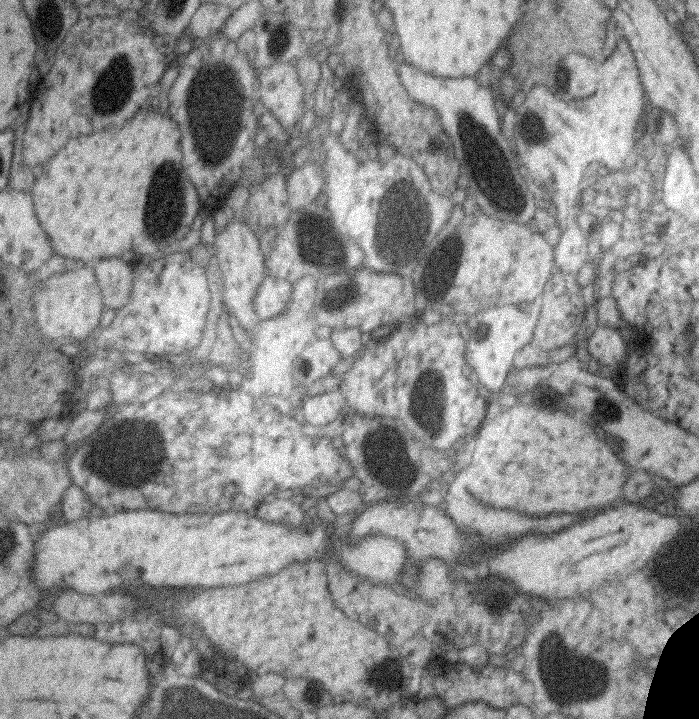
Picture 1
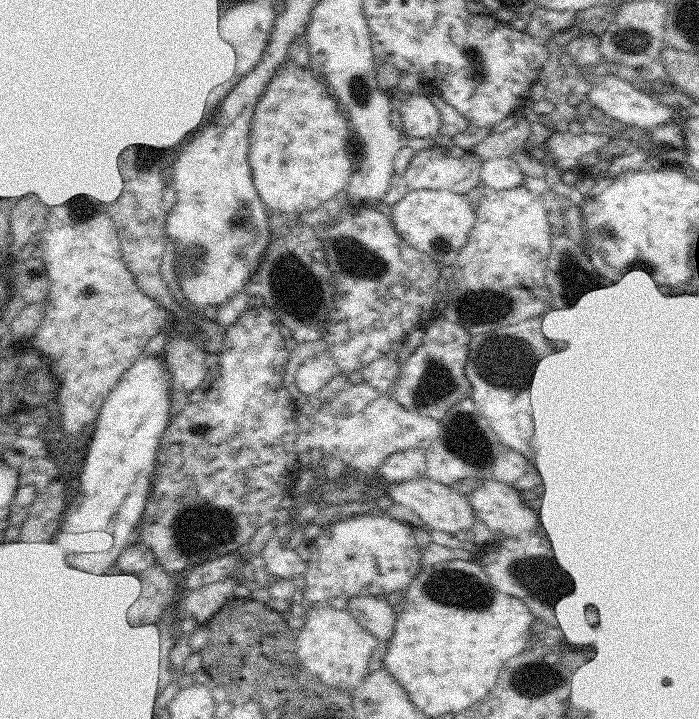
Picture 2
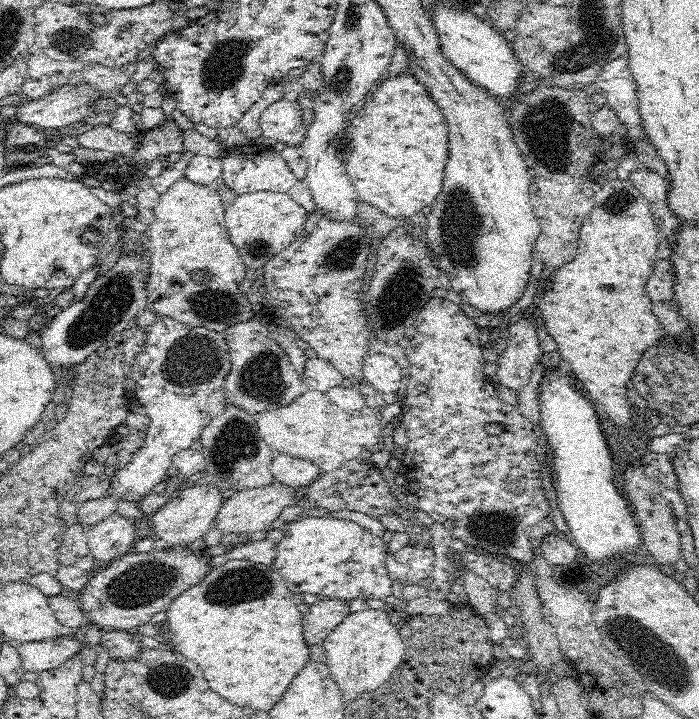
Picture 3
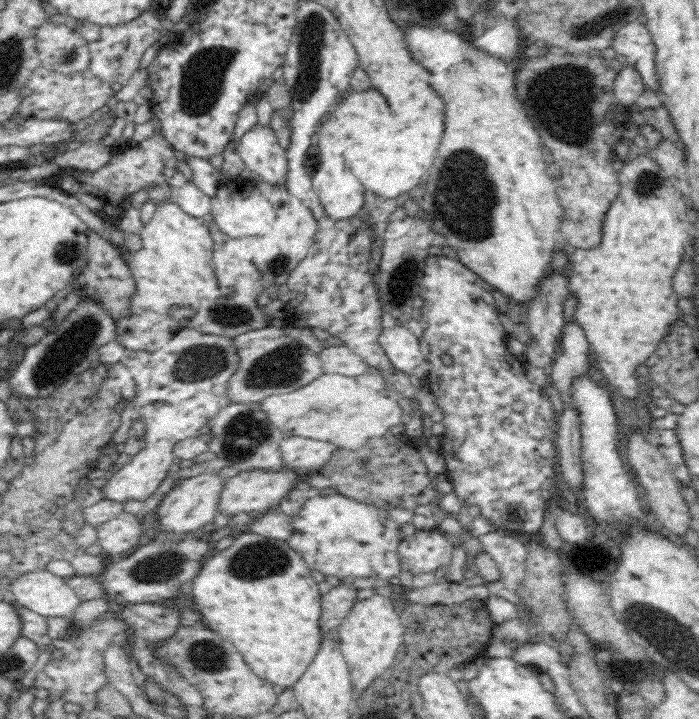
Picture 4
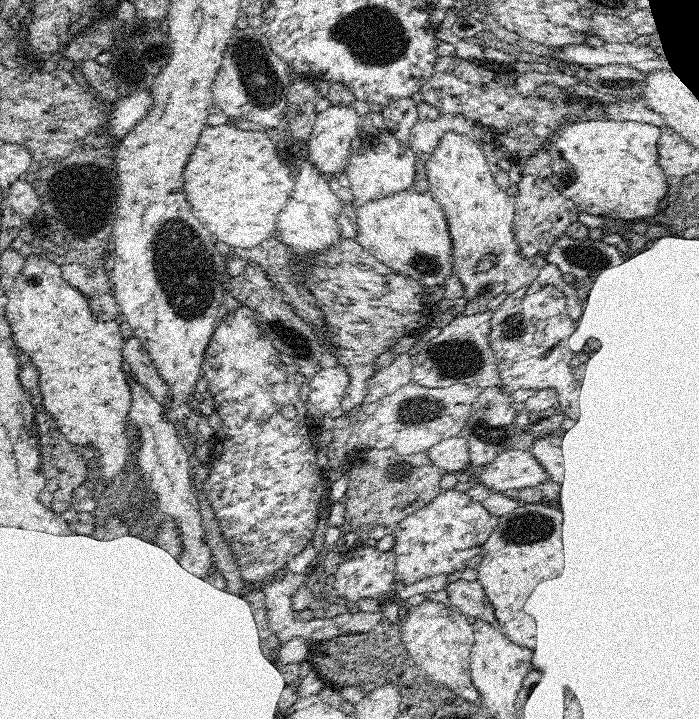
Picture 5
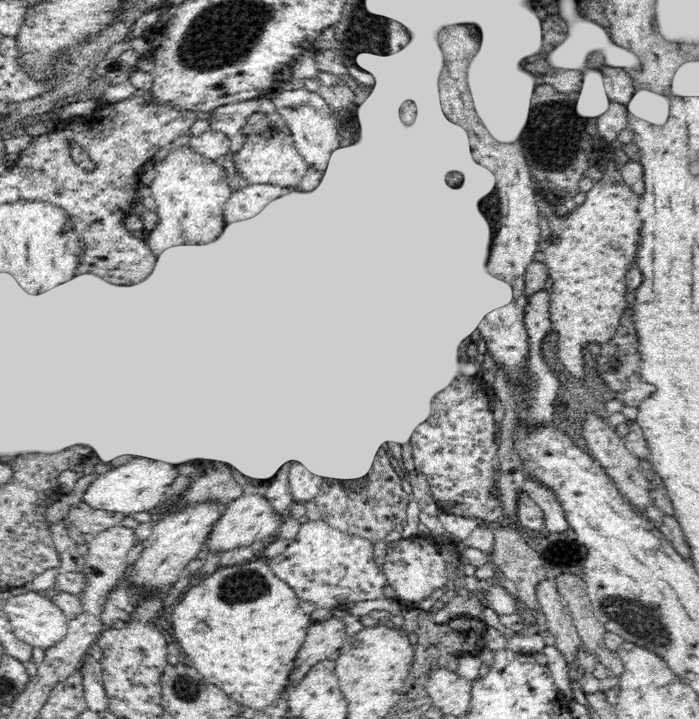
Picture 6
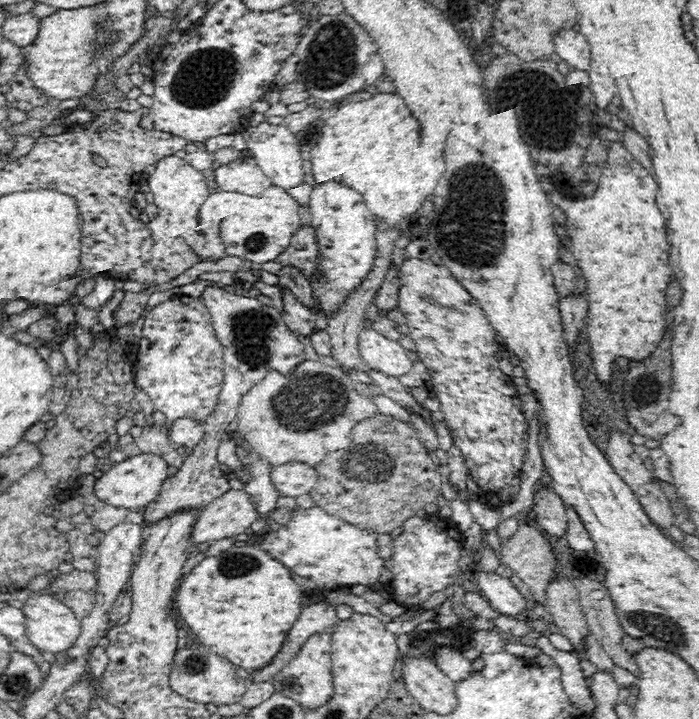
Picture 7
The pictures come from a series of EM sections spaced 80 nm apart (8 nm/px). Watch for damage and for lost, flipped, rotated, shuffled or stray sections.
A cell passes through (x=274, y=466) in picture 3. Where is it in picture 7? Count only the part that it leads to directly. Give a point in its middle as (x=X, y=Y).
(x=295, y=479)

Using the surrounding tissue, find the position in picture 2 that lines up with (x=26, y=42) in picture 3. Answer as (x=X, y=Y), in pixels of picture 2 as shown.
(x=672, y=42)

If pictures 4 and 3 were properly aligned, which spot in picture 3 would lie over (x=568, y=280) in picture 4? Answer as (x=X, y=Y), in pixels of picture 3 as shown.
(x=546, y=293)

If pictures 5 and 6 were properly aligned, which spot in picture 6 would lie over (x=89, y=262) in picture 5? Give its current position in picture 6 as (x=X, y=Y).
(x=559, y=196)

